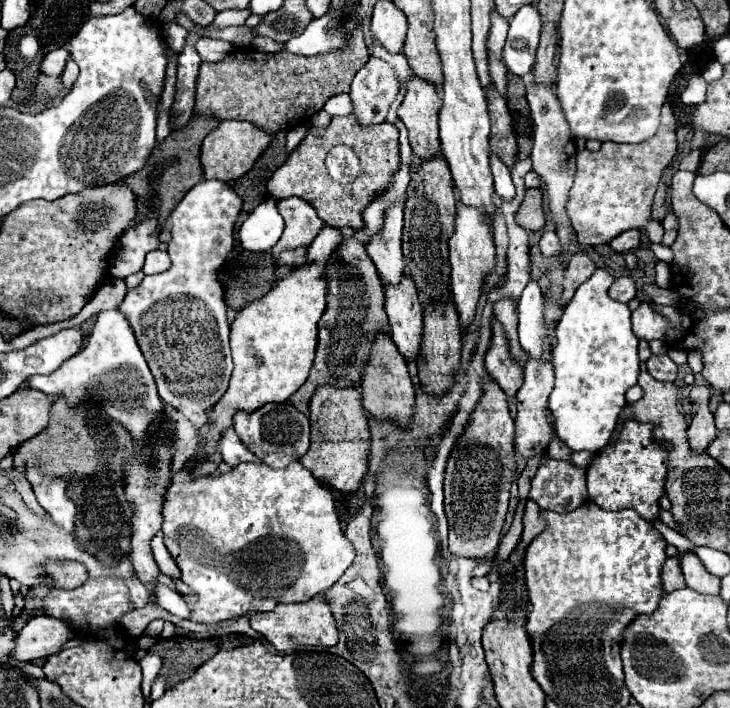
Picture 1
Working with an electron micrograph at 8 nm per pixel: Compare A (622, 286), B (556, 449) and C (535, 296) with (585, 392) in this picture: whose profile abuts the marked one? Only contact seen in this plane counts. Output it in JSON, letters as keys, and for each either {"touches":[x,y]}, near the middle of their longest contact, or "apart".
{"A":{"touches":[611,297]},"B":{"touches":[565,443]},"C":{"touches":[555,343]}}

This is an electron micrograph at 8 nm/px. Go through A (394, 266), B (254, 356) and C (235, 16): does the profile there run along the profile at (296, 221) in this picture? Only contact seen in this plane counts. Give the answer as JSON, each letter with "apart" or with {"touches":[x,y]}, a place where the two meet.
{"A":"apart","B":{"touches":[316,236]},"C":"apart"}

